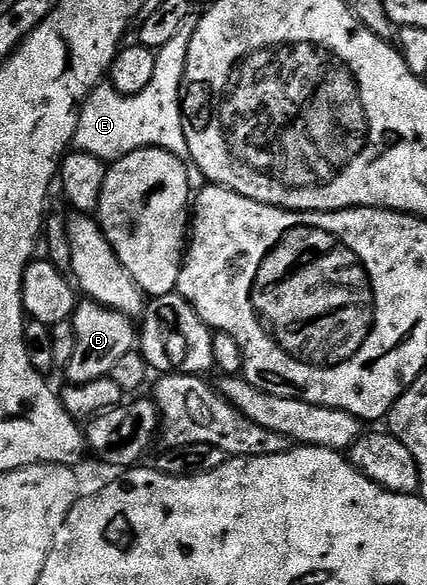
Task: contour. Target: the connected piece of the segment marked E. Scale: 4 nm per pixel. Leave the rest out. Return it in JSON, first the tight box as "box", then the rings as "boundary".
{"box":[74,31,192,162],"boundary":[[[191,31],[180,32],[171,42],[166,42],[164,48],[156,52],[154,78],[150,78],[150,86],[146,86],[146,90],[133,96],[122,96],[114,90],[114,86],[110,82],[97,84],[96,89],[88,93],[87,98],[81,103],[78,130],[74,141],[75,147],[86,154],[94,154],[94,158],[105,162],[121,160],[126,154],[137,152],[140,148],[161,148],[174,154],[179,160],[191,161],[192,155],[188,149],[180,113],[180,94],[184,90],[186,54],[191,37]]]}

